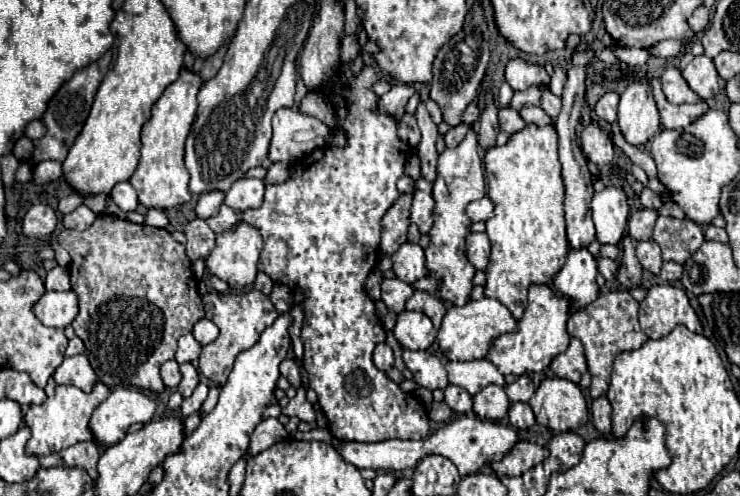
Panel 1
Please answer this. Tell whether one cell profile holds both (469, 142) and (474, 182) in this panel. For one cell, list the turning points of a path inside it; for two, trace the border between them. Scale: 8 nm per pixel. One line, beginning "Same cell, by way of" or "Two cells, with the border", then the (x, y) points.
Same cell, by way of (475, 164)

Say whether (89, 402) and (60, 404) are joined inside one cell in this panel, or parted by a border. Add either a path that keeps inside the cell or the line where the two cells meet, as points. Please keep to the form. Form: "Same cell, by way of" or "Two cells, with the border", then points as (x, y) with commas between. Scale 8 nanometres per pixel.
Same cell, by way of (72, 412)

